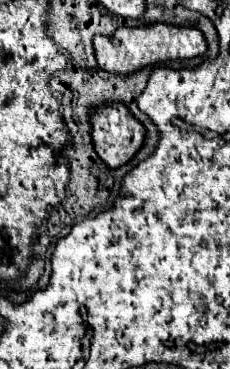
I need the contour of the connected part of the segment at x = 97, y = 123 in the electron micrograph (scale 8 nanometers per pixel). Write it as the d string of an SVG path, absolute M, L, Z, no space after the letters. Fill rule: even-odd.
M107 104L91 114L93 146L107 168L127 164L145 142L145 126L125 104Z

